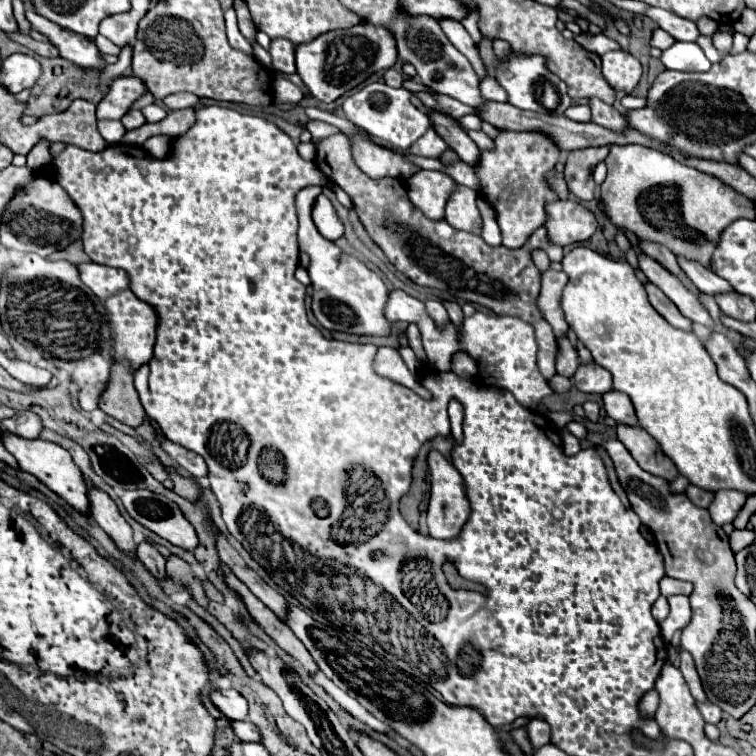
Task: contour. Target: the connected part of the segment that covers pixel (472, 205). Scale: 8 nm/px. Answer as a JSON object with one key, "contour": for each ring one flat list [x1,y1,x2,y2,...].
{"contour":[[459,185,447,201,445,219,455,229,461,229,473,235,481,235,483,219,477,209,477,193,469,187]]}

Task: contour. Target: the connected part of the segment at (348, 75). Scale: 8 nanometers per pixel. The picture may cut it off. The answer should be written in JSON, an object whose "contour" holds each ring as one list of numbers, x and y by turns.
{"contour":[[359,23,351,29,327,31,315,37,313,41,295,47,297,73,309,87,311,95,325,103,331,103,337,97,345,95,347,91,359,87,369,75,383,69,391,69,395,61,397,61,397,49,389,31,369,23]]}

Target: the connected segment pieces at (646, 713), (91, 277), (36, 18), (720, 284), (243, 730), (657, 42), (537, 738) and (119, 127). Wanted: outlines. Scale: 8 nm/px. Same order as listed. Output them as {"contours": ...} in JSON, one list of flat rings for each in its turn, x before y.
{"contours":[[[651,689,651,691,647,691,643,697,641,697,643,701,639,701,639,713,641,713,644,718,655,717,655,711,657,711,657,707,659,707,659,693,655,691,655,689]],[[83,263,79,265,79,273,81,273,81,281,99,299,107,299,129,287,129,275,125,275,123,269,97,265,97,263]],[[33,9,25,11,29,23,33,29,41,31,49,37,49,41,59,49,63,59,73,61,79,67,87,69,101,69,105,67,103,55,95,45,95,39,83,39,83,35,75,35,75,31,67,31,49,19,41,19,41,15,35,15]],[[677,257,677,261,679,261,679,265,681,265,681,269,687,273,687,277,699,287,699,291,703,291,703,293,707,293,707,295,723,295,723,293,727,293,727,291,733,291,733,287,725,281,725,279,721,279,719,275,715,275,713,271,709,271,709,269,705,269,703,265,699,265,699,263,693,263,693,261,687,261,687,259,683,259,683,257]],[[233,721,233,731,239,741,259,741,259,729,249,721]],[[655,29,653,31,653,37,651,37,651,47,657,47,657,49,669,49,671,45,675,43,675,39,669,35,669,33,665,33,663,29]],[[531,719,527,727,529,727,529,737,531,737,531,743,535,749,539,749,551,741,551,727,545,719]],[[99,121,99,133,103,135,103,139,109,145,117,145,121,143,121,139,125,137,125,127,121,121]]]}

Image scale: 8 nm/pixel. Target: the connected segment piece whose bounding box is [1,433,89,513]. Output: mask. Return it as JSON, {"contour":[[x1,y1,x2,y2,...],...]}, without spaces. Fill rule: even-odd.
{"contour":[[1,433,1,441,5,449,17,459,19,467,23,471,33,473,39,481,43,481,51,491,61,495,69,505,73,505,77,511,89,513,89,499,87,499,87,485,83,483,83,475,79,467,73,463,69,451,65,451,61,445,45,441,45,439,23,439,13,433]]}

